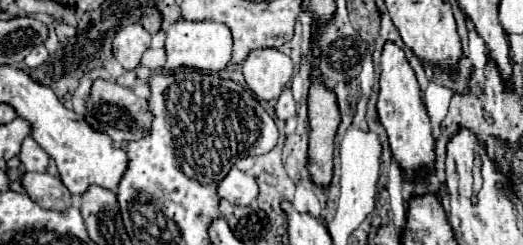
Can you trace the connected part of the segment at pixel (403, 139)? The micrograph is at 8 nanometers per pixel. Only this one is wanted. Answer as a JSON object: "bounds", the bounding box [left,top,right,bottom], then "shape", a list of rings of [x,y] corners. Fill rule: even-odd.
{"bounds":[377,42,435,176],"shape":[[[385,42],[383,52],[381,52],[379,70],[381,70],[381,76],[379,76],[377,112],[379,112],[381,124],[387,130],[391,152],[397,158],[399,166],[409,176],[413,176],[417,168],[429,170],[435,160],[435,138],[431,132],[431,122],[429,122],[425,104],[421,100],[421,90],[419,90],[415,72],[407,62],[405,52],[397,44]]]}

